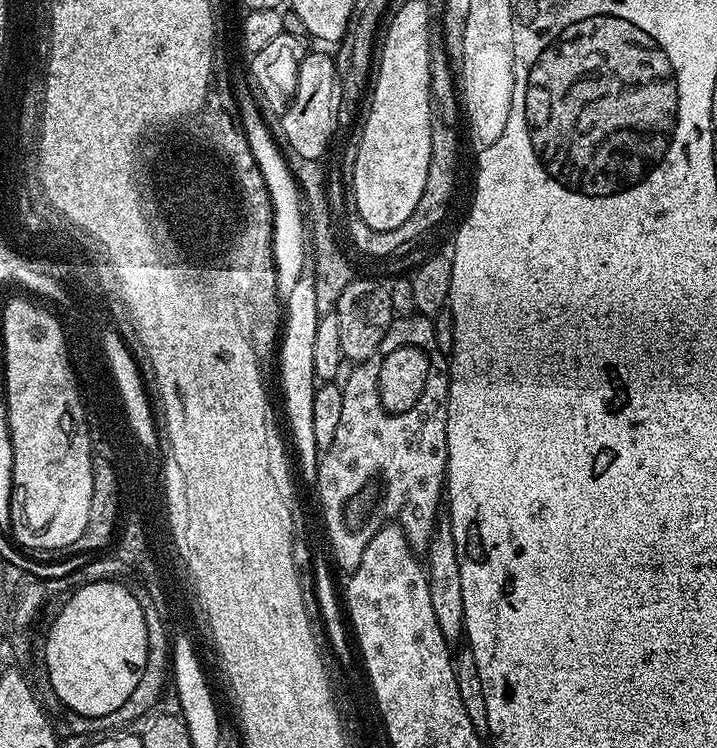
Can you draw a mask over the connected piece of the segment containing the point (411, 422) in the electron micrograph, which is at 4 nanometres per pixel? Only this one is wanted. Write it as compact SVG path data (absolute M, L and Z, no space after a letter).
M413 314L393 319L388 332L373 354L398 352L406 344L424 344L424 350L434 350L428 354L432 362L428 388L410 412L410 416L388 418L382 414L376 390L372 388L376 380L376 358L366 358L348 372L346 379L358 386L342 386L342 418L334 434L334 442L323 449L316 466L315 491L318 493L318 510L336 510L348 494L358 488L366 476L386 466L388 474L388 496L386 496L386 519L398 521L404 530L408 544L414 550L427 549L432 531L436 529L438 513L442 508L442 497L446 492L448 475L448 443L446 442L446 422L448 421L448 366L449 357L438 346L436 325L429 317Z

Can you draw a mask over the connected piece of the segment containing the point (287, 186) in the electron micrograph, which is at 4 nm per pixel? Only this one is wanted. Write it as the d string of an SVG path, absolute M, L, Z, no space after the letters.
M243 97L239 102L240 122L244 128L245 138L248 139L253 158L256 160L257 168L265 180L266 190L269 194L269 201L272 203L273 214L273 260L276 263L277 290L281 297L291 296L294 286L298 286L302 270L306 267L306 208L302 203L300 187L296 185L296 180L292 176L292 169L288 166L285 153L280 153L280 148L276 145L276 140L272 137L272 132L268 129L268 124L264 121L264 116L260 113L261 105L253 97Z

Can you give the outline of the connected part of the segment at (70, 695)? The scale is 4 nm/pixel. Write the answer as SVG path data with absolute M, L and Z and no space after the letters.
M99 580L93 584L82 584L75 589L76 593L65 602L60 608L60 613L56 616L56 628L52 628L48 632L48 641L44 644L44 664L48 667L48 680L52 683L52 692L69 708L72 712L77 712L80 718L96 717L108 715L112 711L118 710L132 695L134 688L138 685L138 680L142 676L143 668L139 665L146 666L146 658L144 656L144 632L146 624L138 622L138 610L136 601L133 600L133 595L129 585L124 582L115 580Z

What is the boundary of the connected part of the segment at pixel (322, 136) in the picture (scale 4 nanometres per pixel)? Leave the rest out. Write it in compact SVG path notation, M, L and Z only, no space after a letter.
M305 51L302 58L302 66L298 70L298 90L294 90L294 98L288 103L288 109L279 117L280 128L288 139L288 148L292 152L299 150L304 152L304 160L307 156L316 156L320 148L324 148L328 141L330 130L336 129L332 125L335 112L332 111L334 94L338 89L336 83L336 62L331 55L324 52Z

